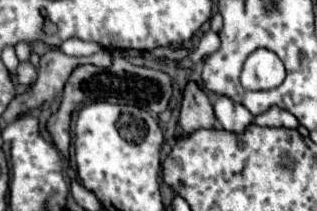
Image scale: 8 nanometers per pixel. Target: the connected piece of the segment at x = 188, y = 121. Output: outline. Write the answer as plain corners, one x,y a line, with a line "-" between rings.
187,82
183,90
179,122
181,122
183,132
195,132
199,128
213,128
217,124
207,92
197,82

